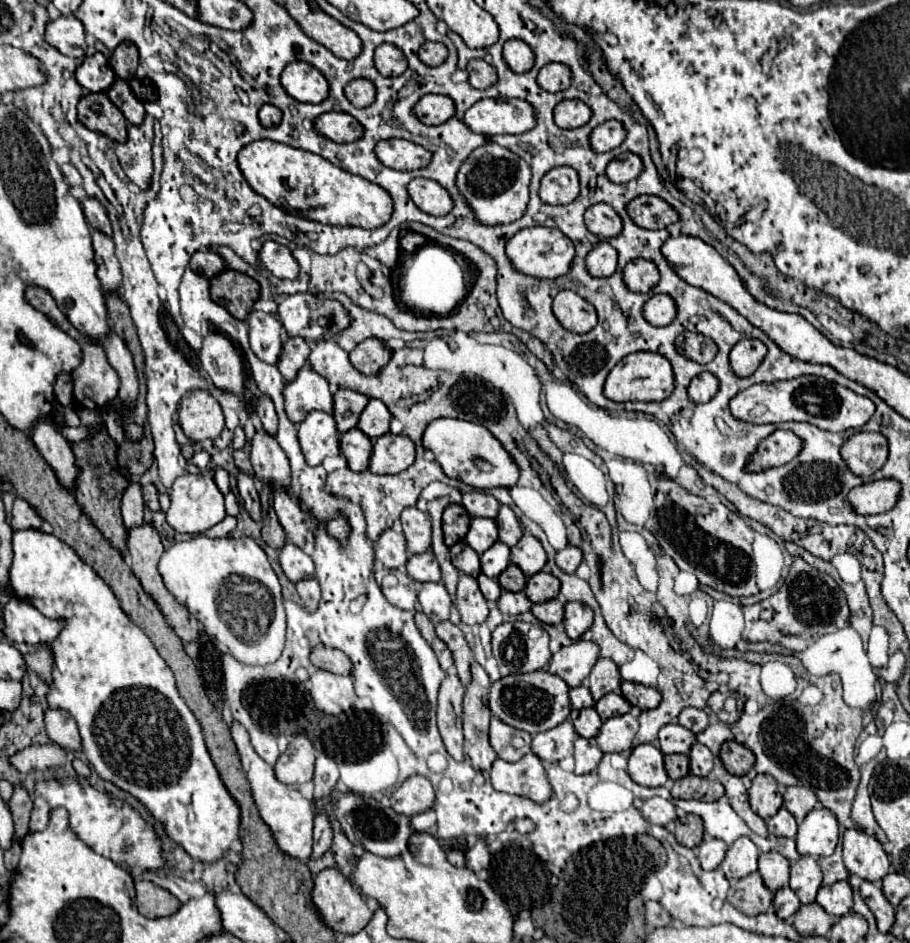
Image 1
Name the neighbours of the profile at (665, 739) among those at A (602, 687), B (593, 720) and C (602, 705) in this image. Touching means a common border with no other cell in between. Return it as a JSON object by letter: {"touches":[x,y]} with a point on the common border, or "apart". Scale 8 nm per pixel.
{"A":"apart","B":"apart","C":"apart"}

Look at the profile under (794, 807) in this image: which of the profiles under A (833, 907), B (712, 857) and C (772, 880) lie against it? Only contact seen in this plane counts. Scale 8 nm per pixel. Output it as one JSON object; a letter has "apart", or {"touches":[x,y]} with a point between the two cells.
{"A":"apart","B":"apart","C":"apart"}

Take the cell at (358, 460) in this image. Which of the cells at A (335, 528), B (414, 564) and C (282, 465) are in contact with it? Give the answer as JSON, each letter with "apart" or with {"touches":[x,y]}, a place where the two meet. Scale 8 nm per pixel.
{"A":"apart","B":"apart","C":"apart"}

